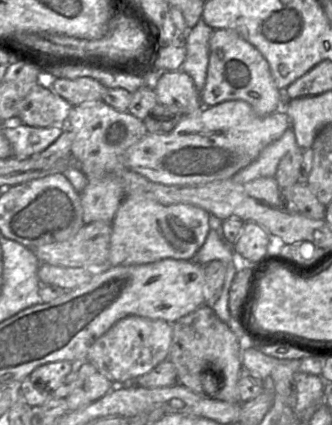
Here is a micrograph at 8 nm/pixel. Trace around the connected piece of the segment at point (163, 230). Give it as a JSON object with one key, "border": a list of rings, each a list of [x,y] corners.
{"border":[[[126,196],[112,221],[109,266],[139,265],[166,258],[191,260],[204,244],[210,214],[190,204],[163,205],[140,196]]]}

